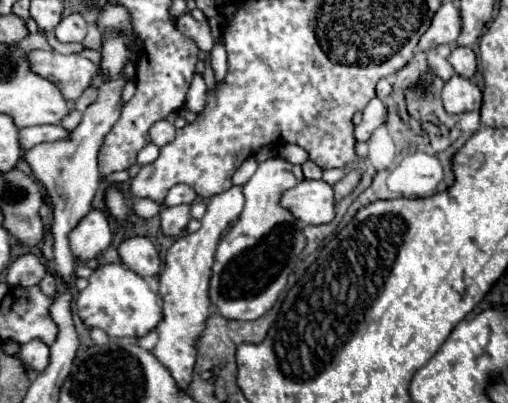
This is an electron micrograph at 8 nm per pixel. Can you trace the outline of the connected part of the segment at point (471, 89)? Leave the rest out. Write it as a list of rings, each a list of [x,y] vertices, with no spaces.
[[[454,75],[442,89],[442,101],[450,115],[478,111],[482,105],[482,91],[472,81]]]

